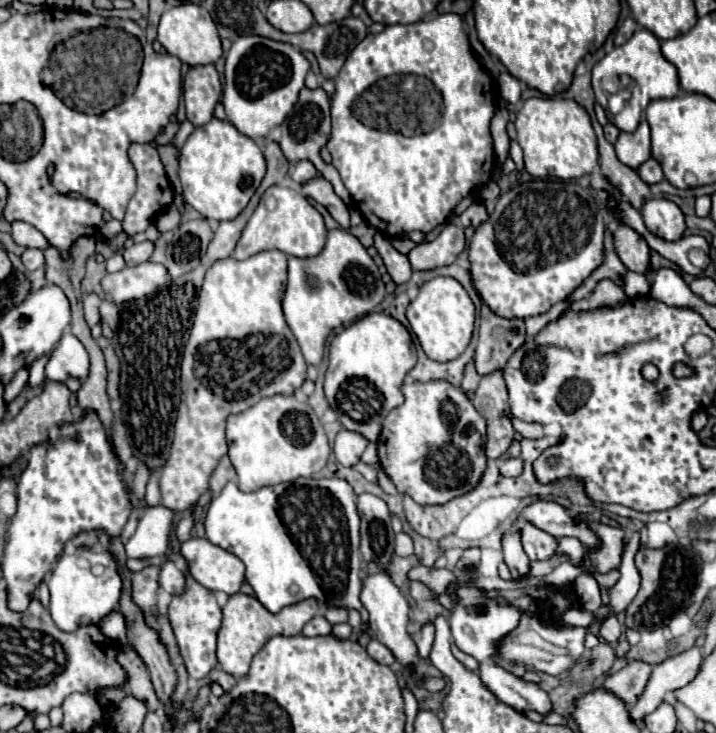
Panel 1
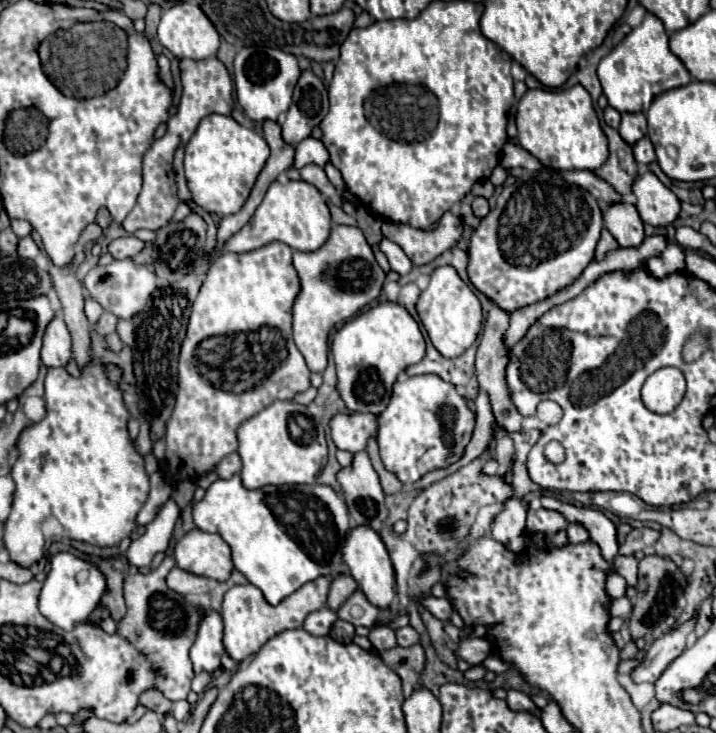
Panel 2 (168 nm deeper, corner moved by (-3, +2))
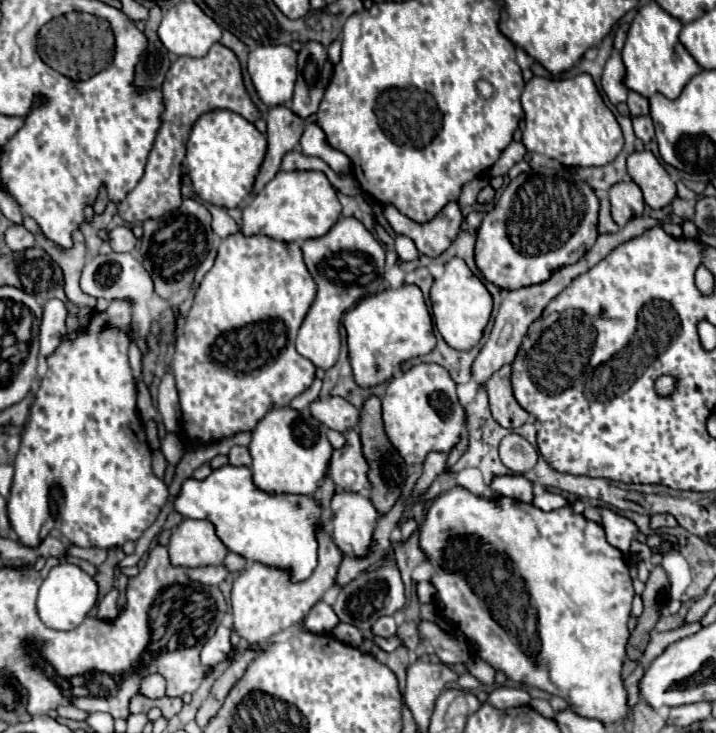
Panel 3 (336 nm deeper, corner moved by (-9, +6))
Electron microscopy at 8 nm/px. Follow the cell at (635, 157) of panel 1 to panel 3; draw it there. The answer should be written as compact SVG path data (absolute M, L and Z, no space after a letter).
M629 92L629 98L627 98L627 104L629 104L629 110L631 110L631 116L641 116L641 114L649 114L649 100L637 92Z

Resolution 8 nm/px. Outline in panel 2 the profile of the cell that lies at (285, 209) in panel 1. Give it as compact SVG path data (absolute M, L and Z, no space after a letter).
M289 180L285 186L279 182L273 182L261 206L255 210L251 222L247 222L247 226L243 226L243 230L239 230L239 234L235 234L231 242L227 242L225 250L227 252L251 252L269 242L283 242L291 246L293 250L313 252L313 250L319 250L327 242L329 230L331 230L329 208L323 196L319 194L319 190L315 190L315 186L303 180L299 182Z

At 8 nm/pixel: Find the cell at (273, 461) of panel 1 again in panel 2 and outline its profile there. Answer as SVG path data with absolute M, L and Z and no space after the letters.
M275 400L271 406L245 420L237 430L237 438L243 462L241 480L245 488L263 488L267 484L313 484L327 464L325 428L315 424L307 406L293 400Z

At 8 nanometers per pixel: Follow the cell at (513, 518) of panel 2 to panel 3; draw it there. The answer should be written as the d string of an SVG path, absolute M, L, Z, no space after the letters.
M509 474L509 476L497 476L491 482L491 490L497 490L497 494L505 494L509 498L517 498L523 502L533 500L531 482L523 474Z

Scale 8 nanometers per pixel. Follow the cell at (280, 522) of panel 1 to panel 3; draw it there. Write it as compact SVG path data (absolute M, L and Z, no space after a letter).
M225 464L205 480L187 478L173 502L183 518L203 518L213 522L219 540L235 554L267 566L293 570L293 580L305 580L317 566L315 524L321 522L323 508L311 496L265 494L257 490L247 466Z

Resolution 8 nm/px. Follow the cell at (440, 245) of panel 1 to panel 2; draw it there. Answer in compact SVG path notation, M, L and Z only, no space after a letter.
M447 212L433 230L417 230L395 222L383 224L383 236L399 244L415 266L429 264L439 254L453 248L461 240L461 234L463 234L461 218L453 216L451 212Z

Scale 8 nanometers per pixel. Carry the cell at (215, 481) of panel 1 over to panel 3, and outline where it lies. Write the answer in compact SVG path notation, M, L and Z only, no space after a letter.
M233 446L229 450L229 464L233 466L251 466L251 456L245 446Z

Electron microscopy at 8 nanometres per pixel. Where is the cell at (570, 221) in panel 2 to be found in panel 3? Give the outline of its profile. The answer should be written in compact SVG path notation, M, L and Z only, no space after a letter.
M563 166L547 168L547 172L525 172L519 174L503 190L495 208L485 214L475 244L475 262L485 280L493 282L499 288L517 288L537 282L545 282L553 270L577 262L597 240L597 212L599 200L593 188L579 176L571 174Z

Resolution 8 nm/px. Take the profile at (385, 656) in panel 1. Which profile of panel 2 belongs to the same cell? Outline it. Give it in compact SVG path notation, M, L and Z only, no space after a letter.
M375 626L369 634L369 642L379 650L379 652L385 652L385 650L391 650L397 646L397 640L395 640L395 630L391 630L389 626Z

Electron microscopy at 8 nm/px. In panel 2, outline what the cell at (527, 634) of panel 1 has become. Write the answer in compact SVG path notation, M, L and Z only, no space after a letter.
M487 636L483 638L465 638L463 646L455 650L457 658L463 658L469 664L483 664L491 656L491 640Z

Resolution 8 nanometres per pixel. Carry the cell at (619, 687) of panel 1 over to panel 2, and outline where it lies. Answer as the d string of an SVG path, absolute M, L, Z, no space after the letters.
M695 618L685 622L677 630L657 638L653 642L653 646L645 652L643 660L639 662L639 666L635 666L631 670L631 680L635 684L641 684L641 682L655 684L659 680L659 676L667 670L667 666L677 656L681 656L681 652L685 650L685 636L693 630L693 626L695 626Z

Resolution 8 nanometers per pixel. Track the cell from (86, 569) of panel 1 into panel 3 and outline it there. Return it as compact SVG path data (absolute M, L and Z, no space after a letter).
M65 562L65 564L57 564L55 568L51 568L49 576L43 580L39 588L39 598L37 598L37 612L45 626L53 630L73 630L85 620L87 612L95 604L97 604L95 580L89 574L85 574L79 566Z

